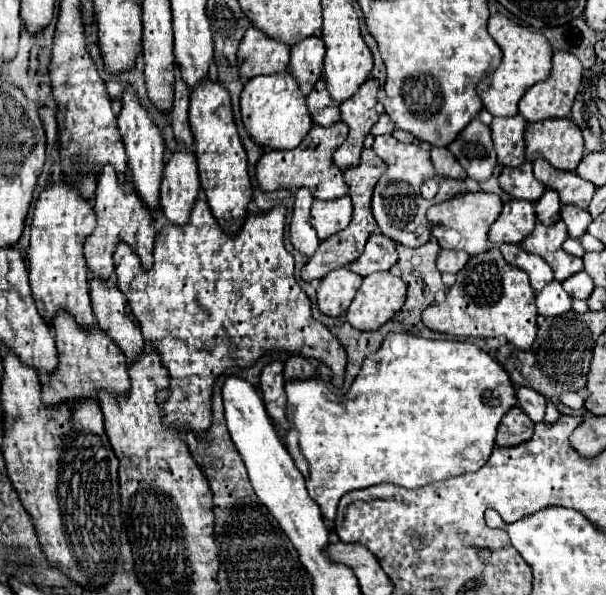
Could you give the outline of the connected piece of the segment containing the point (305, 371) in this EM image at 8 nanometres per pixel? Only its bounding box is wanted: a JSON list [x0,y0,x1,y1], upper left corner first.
[284,356,316,380]

